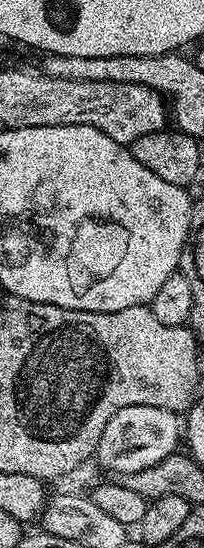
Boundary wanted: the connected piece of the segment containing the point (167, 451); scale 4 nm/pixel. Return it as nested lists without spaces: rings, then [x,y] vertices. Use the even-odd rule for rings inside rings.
[[[131,405],[127,409],[119,409],[111,421],[103,429],[103,437],[99,437],[96,462],[101,462],[117,477],[134,475],[143,469],[151,469],[151,465],[159,465],[167,456],[178,450],[177,442],[183,439],[183,427],[179,422],[178,412],[167,409],[155,409],[151,405]]]

